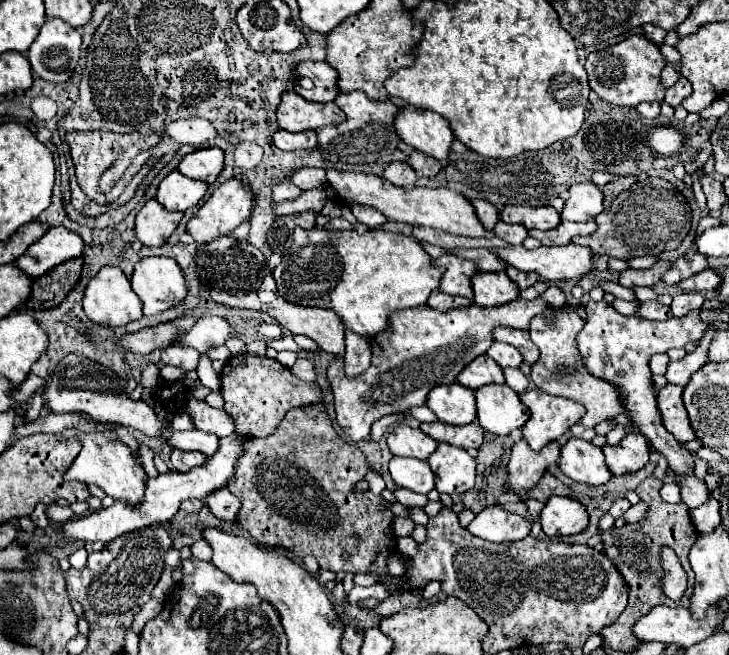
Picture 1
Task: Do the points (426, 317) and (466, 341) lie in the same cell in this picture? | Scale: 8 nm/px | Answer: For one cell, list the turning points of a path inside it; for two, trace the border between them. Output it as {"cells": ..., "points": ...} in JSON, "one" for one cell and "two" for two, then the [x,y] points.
{"cells":"one","points":[[444,340]]}

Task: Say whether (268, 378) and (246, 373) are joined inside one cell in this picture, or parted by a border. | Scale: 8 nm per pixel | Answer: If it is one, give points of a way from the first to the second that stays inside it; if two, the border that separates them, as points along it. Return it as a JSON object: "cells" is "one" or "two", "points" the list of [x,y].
{"cells":"one","points":[[264,385]]}

